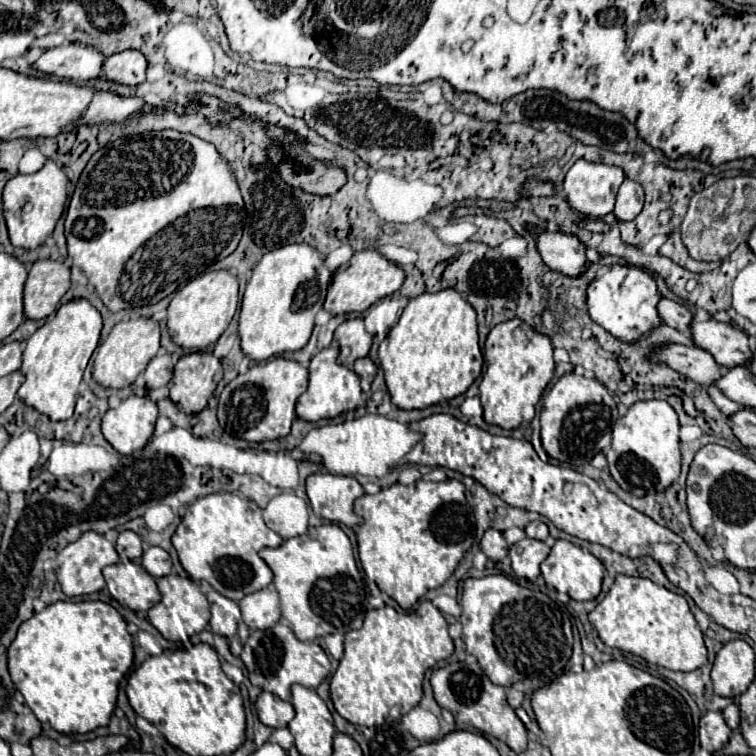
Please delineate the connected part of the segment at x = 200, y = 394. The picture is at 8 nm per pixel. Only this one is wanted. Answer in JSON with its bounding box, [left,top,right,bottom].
[169,351,221,415]

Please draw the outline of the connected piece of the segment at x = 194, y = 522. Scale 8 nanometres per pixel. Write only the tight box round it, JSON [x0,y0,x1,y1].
[171,493,283,601]

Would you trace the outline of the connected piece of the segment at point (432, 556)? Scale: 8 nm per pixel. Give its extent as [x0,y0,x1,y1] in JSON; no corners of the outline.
[353,479,475,609]

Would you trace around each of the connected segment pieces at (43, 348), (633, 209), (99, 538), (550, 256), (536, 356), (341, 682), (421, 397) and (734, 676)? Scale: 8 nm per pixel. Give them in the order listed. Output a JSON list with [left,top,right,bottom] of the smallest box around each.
[[19,299,101,421],[615,179,645,221],[57,531,119,597],[537,231,587,277],[479,319,553,429],[331,601,453,727],[378,289,483,409],[711,639,755,697]]

